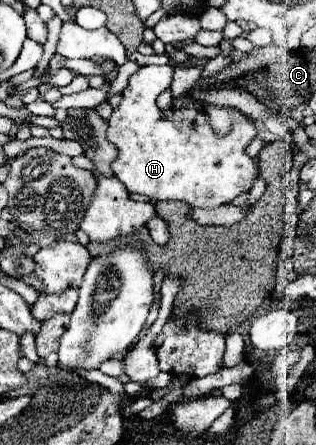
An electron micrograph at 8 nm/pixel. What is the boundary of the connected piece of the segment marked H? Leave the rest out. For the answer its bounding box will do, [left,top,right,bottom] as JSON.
[107,67,257,207]

